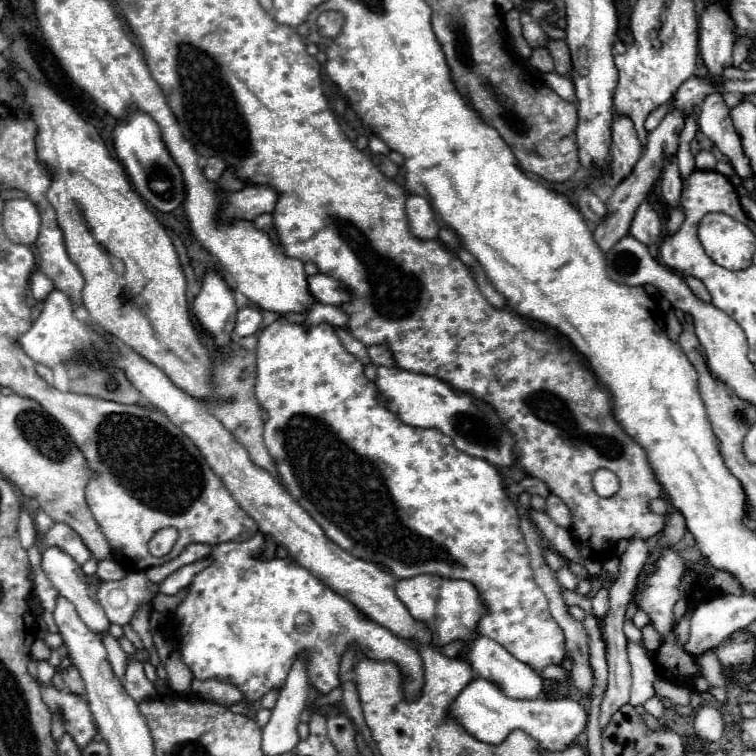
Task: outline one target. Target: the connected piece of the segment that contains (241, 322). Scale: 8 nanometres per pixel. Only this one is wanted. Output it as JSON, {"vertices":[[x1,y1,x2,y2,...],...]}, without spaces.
{"vertices":[[245,307,237,313,237,323,235,323,235,333,239,337,255,335,261,327,261,311,253,307]]}

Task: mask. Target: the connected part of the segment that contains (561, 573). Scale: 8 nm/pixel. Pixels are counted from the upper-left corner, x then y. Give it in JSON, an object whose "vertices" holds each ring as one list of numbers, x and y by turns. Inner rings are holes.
{"vertices":[[563,565,563,567,557,571,557,581,559,581,565,589,575,589,575,585,577,585,577,577,569,571,567,565]]}

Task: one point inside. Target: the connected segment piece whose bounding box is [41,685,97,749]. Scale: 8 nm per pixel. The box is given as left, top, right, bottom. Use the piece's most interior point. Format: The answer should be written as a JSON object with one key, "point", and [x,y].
{"point":[79,724]}

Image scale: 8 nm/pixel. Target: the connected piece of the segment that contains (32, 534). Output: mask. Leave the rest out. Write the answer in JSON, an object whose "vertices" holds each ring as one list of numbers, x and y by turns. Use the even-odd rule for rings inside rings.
{"vertices":[[23,507,21,511,21,521,19,521,19,539,21,539,21,545,25,549,29,549,37,537,37,531,35,531,35,523,33,523,33,517,29,515,29,511]]}

